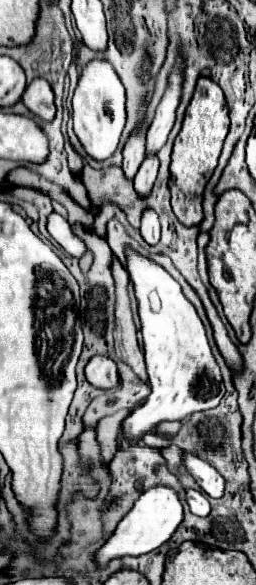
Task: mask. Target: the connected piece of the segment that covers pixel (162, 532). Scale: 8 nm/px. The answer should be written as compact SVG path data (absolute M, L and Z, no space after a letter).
M163 485L151 487L135 501L133 509L121 519L111 539L97 551L97 563L103 567L105 563L117 557L125 557L125 555L139 557L139 555L151 553L171 539L171 535L177 531L181 521L183 521L183 503L179 499L179 493Z

